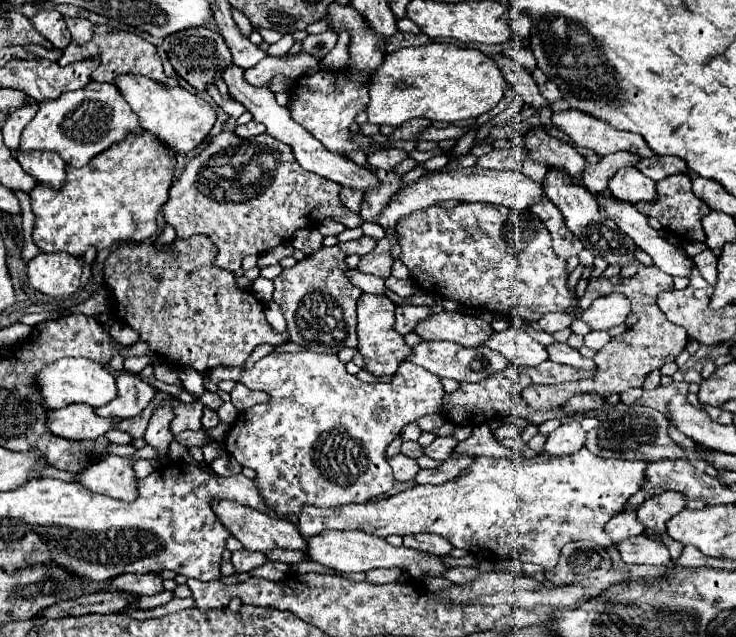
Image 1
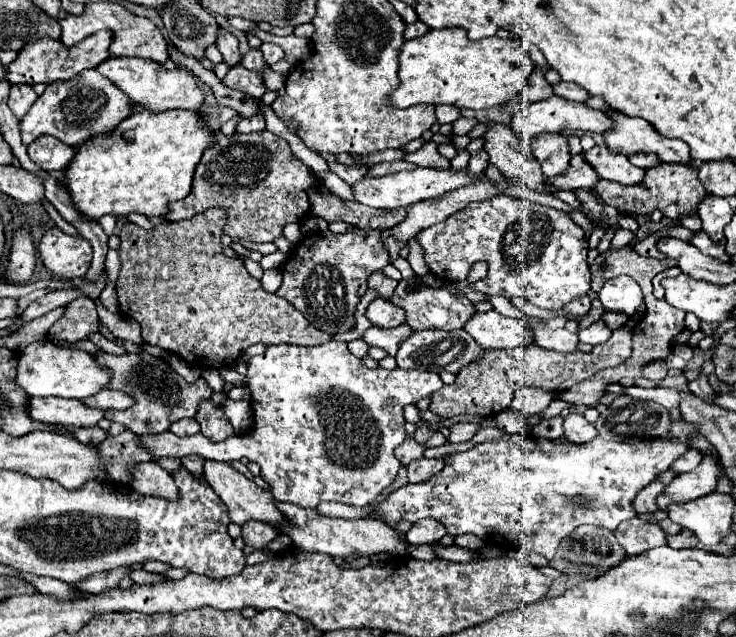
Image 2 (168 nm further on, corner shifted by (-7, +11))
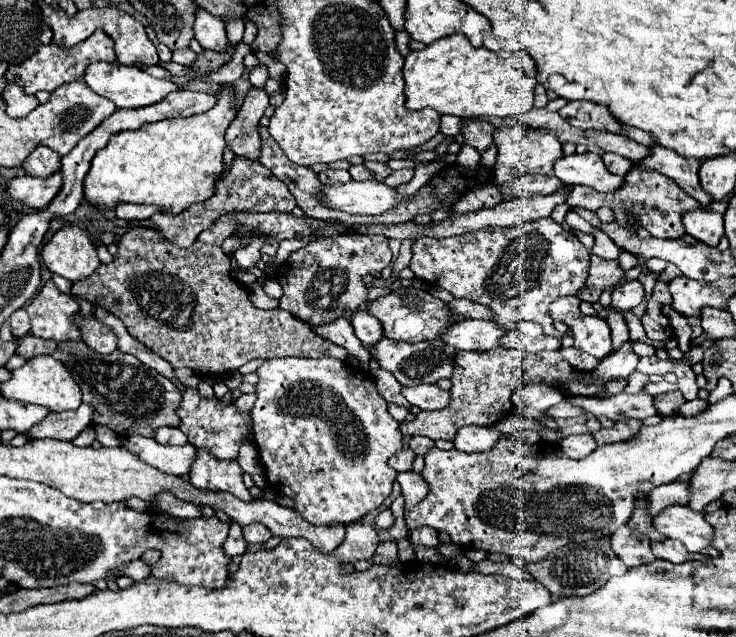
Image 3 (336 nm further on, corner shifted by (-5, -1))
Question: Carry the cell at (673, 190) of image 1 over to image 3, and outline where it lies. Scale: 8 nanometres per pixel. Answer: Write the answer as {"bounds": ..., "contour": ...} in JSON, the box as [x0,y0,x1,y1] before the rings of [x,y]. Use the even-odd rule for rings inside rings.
{"bounds":[568,166,700,238],"contour":[[[636,166],[624,178],[622,188],[612,194],[600,194],[600,192],[594,192],[592,188],[584,188],[584,186],[572,188],[572,192],[568,196],[568,206],[570,208],[586,208],[586,210],[598,210],[602,206],[608,206],[612,210],[618,208],[624,214],[630,212],[636,218],[638,226],[646,228],[656,238],[680,238],[680,236],[684,236],[682,214],[698,210],[700,202],[694,200],[692,196],[688,196],[684,190],[680,190],[678,184],[672,182],[672,178],[668,178],[660,172],[642,170]]]}

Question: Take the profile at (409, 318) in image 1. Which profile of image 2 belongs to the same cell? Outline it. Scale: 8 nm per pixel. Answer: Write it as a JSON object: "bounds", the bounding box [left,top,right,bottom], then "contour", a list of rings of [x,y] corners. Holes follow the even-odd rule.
{"bounds":[366,298,404,328],"contour":[[[376,298],[370,302],[370,306],[366,308],[366,318],[372,322],[372,326],[378,326],[378,328],[396,328],[404,324],[402,308],[382,298]]]}

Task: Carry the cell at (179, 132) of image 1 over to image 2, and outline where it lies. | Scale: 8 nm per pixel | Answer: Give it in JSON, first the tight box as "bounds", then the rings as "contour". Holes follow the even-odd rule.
{"bounds":[96,58,204,112],"contour":[[[108,58],[102,64],[98,64],[96,70],[102,76],[110,78],[112,84],[116,84],[132,102],[144,106],[150,112],[164,112],[174,108],[200,112],[204,102],[204,94],[196,86],[196,78],[182,68],[166,70],[162,64],[144,58]]]}

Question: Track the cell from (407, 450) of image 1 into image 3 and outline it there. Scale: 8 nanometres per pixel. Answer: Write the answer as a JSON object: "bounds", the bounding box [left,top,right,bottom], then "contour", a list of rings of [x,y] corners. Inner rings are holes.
{"bounds":[408,436,434,456],"contour":[[[412,436],[412,440],[408,442],[408,446],[418,454],[418,456],[426,456],[432,448],[434,448],[434,442],[426,436]]]}

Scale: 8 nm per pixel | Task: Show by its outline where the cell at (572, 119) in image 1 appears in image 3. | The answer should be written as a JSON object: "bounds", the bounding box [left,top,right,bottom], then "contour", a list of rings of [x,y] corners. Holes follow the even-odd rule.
{"bounds":[640,146,712,206],"contour":[[[650,146],[650,154],[640,162],[640,168],[644,170],[656,170],[668,178],[672,178],[686,194],[696,198],[702,206],[710,204],[712,198],[700,188],[698,182],[698,160],[684,160],[682,156],[676,156],[676,152],[660,148],[660,146]]]}

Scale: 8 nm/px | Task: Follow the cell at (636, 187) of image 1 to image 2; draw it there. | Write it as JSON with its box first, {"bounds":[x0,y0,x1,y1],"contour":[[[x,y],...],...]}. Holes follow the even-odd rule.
{"bounds":[582,144,644,186],"contour":[[[596,144],[594,148],[582,152],[582,156],[594,168],[594,172],[604,180],[612,180],[624,186],[634,186],[640,184],[644,178],[642,168],[632,166],[626,156],[610,152],[606,144]]]}

